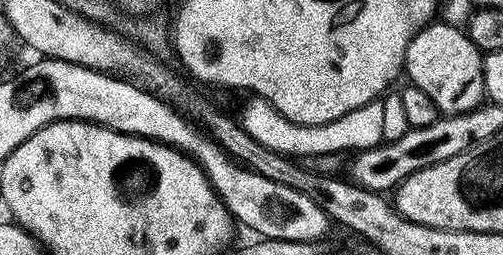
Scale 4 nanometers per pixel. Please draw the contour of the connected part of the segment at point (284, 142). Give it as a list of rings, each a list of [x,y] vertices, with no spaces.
[[[258,96],[248,99],[243,106],[243,118],[241,117],[241,125],[245,132],[266,149],[288,155],[295,160],[319,158],[322,154],[339,154],[342,150],[368,150],[383,141],[384,109],[382,101],[379,100],[365,104],[361,108],[353,108],[353,112],[345,112],[345,116],[329,120],[329,124],[297,124],[281,116],[281,112],[277,112],[277,108],[273,108],[271,102]]]

